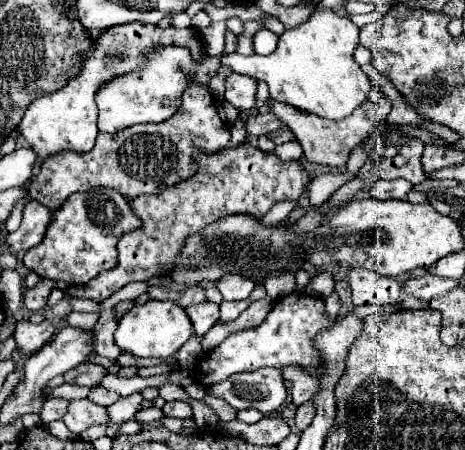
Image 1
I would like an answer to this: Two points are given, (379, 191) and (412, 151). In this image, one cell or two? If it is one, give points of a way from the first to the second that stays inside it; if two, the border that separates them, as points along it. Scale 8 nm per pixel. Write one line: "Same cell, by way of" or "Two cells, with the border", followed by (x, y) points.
Two cells, with the border (379, 178), (385, 180), (394, 180), (397, 178), (402, 178), (408, 180), (413, 186)

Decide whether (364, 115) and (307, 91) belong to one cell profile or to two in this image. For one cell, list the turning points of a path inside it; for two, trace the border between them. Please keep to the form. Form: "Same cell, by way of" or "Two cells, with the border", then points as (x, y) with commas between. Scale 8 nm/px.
Two cells, with the border (269, 98), (275, 102), (295, 107), (297, 110), (305, 111), (305, 113), (311, 113), (334, 121), (349, 117), (367, 99)

